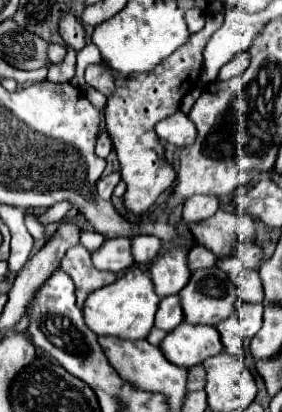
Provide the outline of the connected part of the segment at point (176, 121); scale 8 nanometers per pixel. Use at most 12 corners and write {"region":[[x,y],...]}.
{"region":[[182,111],[156,125],[160,139],[188,147],[198,135]]}

